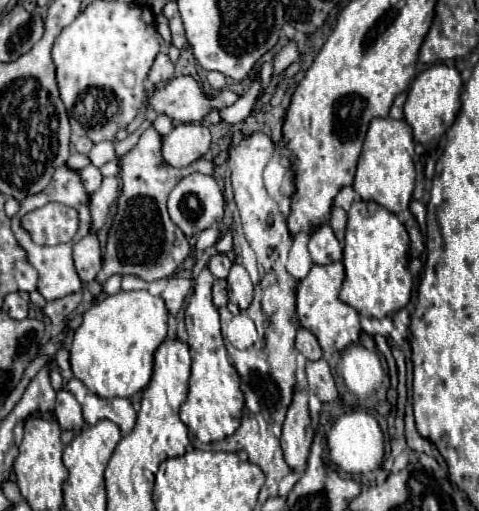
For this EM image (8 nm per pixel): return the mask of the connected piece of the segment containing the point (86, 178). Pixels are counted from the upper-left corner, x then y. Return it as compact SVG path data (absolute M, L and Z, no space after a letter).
M86 166L82 172L80 172L80 178L82 178L82 182L84 182L84 188L86 188L86 192L88 194L92 194L92 192L96 192L98 188L100 188L100 184L102 184L102 176L100 176L100 170L96 168L96 166Z

